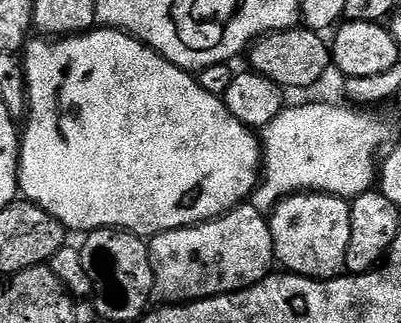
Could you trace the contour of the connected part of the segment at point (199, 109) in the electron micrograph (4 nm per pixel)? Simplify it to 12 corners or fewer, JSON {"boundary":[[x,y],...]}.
{"boundary":[[121,29],[22,50],[23,200],[151,239],[262,141]]}

